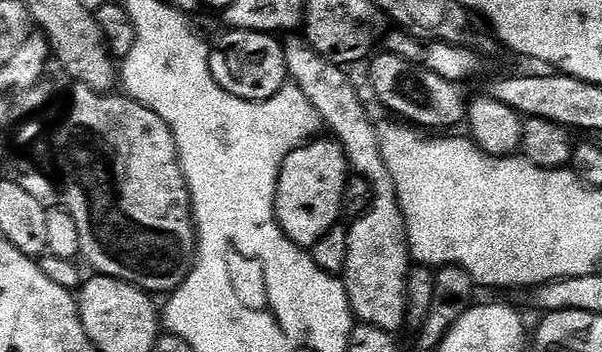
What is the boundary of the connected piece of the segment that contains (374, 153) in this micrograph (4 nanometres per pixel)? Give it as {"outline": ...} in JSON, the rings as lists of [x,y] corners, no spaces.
{"outline":[[[298,36],[287,37],[290,39],[285,39],[282,47],[289,81],[306,93],[325,129],[330,129],[335,134],[331,135],[346,153],[349,169],[374,186],[374,203],[361,218],[353,219],[348,230],[348,260],[344,271],[345,301],[349,309],[350,306],[354,309],[359,323],[397,332],[401,326],[407,325],[406,278],[410,275],[412,259],[405,241],[400,240],[400,231],[405,227],[406,218],[398,204],[392,172],[388,172],[388,164],[384,164],[384,156],[380,152],[378,126],[366,119],[362,98],[358,95],[357,88],[350,83],[350,78],[346,75],[349,73],[320,56],[310,47],[309,42],[294,37]]]}

